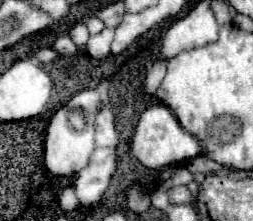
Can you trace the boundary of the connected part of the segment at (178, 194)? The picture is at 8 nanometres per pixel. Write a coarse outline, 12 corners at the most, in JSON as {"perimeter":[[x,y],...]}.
{"perimeter":[[187,186],[171,188],[167,196],[171,204],[187,204]]}

